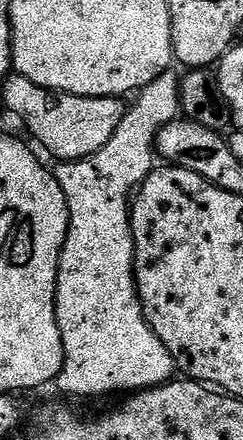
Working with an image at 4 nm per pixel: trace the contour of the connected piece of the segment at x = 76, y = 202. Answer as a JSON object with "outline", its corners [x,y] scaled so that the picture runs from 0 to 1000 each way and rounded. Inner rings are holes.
{"outline":[[[695,159],[667,166],[634,186],[617,186],[556,220],[560,230],[539,232],[502,277],[490,280],[465,311],[412,341],[362,357],[329,364],[272,364],[226,375],[222,389],[239,423],[255,423],[255,441],[272,441],[272,468],[280,470],[280,530],[272,550],[255,559],[247,580],[247,602],[239,605],[239,641],[230,643],[230,739],[255,759],[255,786],[263,789],[263,830],[230,855],[226,880],[247,880],[280,900],[444,900],[457,891],[510,891],[506,895],[556,895],[588,891],[597,882],[646,882],[658,873],[695,870],[728,843],[716,814],[683,786],[634,759],[634,750],[601,732],[593,707],[576,693],[576,670],[560,664],[560,616],[551,614],[551,541],[543,539],[543,484],[535,466],[551,443],[551,432],[626,393],[634,380],[634,339],[642,334],[642,309],[658,302],[658,291],[700,277],[716,277],[745,261],[741,241],[741,184],[745,166],[724,159]]]}

